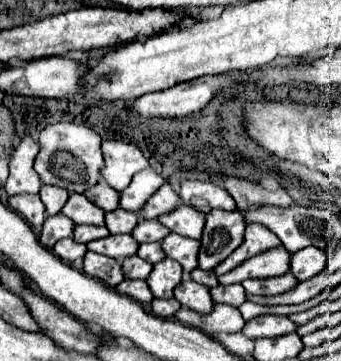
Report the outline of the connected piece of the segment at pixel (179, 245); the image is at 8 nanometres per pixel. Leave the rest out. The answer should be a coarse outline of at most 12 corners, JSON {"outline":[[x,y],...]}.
{"outline":[[169,234],[161,246],[183,266],[185,278],[197,268],[199,240]]}

